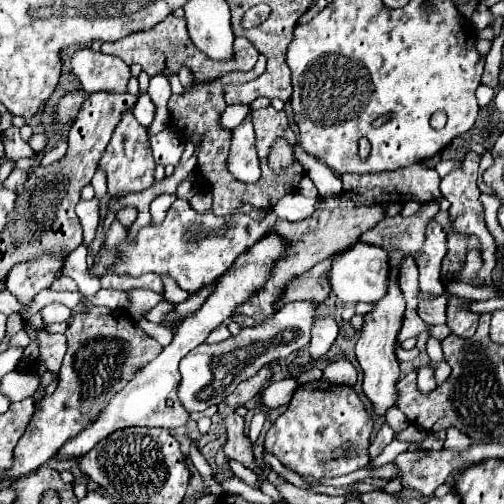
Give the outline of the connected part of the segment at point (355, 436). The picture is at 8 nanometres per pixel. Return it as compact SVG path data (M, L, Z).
M320 379L320 381L314 381L314 383L304 383L296 389L296 393L294 393L292 401L288 403L286 411L268 429L264 449L268 453L276 455L278 461L286 469L292 469L294 473L298 473L306 479L340 477L340 475L348 475L348 473L368 465L368 461L370 461L368 445L370 445L372 427L374 427L372 417L366 411L362 399L358 397L358 393L352 387L332 385L332 383L326 383L324 379Z

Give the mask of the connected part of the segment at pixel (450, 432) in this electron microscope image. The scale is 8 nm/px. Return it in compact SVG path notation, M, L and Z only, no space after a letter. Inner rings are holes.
M450 427L450 429L446 429L444 447L446 449L454 449L454 451L464 451L468 447L468 437L464 433L460 433L458 429Z

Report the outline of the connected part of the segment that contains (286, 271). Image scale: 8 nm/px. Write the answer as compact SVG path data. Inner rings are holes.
M336 195L336 197L320 199L316 205L316 211L308 219L302 219L296 223L278 221L272 231L280 231L280 235L286 235L286 239L290 239L290 259L286 259L286 263L278 263L278 269L274 269L270 283L258 295L254 295L254 299L250 299L242 307L238 307L236 313L248 315L256 323L262 323L264 319L268 319L274 313L274 309L272 309L274 299L282 293L282 287L290 279L294 279L294 275L298 275L306 269L312 269L316 263L330 259L336 251L350 247L352 243L356 243L360 239L362 233L374 229L384 217L386 217L384 205L354 205L352 201L346 201L340 195Z

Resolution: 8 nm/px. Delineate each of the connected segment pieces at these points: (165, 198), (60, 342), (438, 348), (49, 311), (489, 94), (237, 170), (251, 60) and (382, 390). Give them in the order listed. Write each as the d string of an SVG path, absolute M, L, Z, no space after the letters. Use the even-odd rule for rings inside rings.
M164 193L152 201L152 205L150 205L151 226L156 226L165 219L168 207L171 207L176 198L176 194Z
M44 328L37 334L39 353L49 371L58 373L61 362L67 350L67 340L64 334L49 334Z
M430 337L430 339L428 339L428 345L426 345L426 351L428 351L428 357L430 357L430 361L428 361L428 367L434 371L434 369L436 369L436 363L444 361L444 355L442 355L442 345L440 345L440 341L438 341L438 339L434 339L434 337Z
M52 303L52 305L48 305L48 307L44 307L44 309L40 311L44 325L60 323L60 321L68 321L68 319L70 319L70 313L72 313L72 311L70 311L68 307L60 305L60 303Z
M480 85L480 87L476 89L476 99L478 99L478 105L480 105L480 107L488 107L490 101L494 99L494 89L488 87L488 85Z
M250 115L246 121L232 131L232 149L228 155L230 173L240 181L256 181L260 177L256 141Z
M168 15L164 21L156 23L156 27L152 27L148 31L136 31L114 43L104 43L100 51L108 53L108 55L116 55L124 63L140 63L148 75L156 75L156 73L170 75L170 73L178 71L180 65L184 63L194 75L200 77L200 81L210 81L228 71L250 71L256 65L258 55L260 55L246 37L236 37L234 53L238 55L238 59L234 63L216 63L212 59L206 59L206 55L200 55L200 51L190 43L190 37L186 35L186 21L178 19L174 15Z
M392 249L388 251L388 265L390 265L390 275L388 275L388 291L382 299L378 299L374 309L364 315L364 325L360 331L360 339L356 343L356 357L360 367L364 369L364 393L366 397L374 403L374 411L378 415L384 415L388 407L396 405L396 381L400 375L398 369L398 359L396 359L396 337L400 333L400 327L404 323L404 311L406 311L406 299L402 295L398 277L400 277L400 265L408 257L408 253Z

